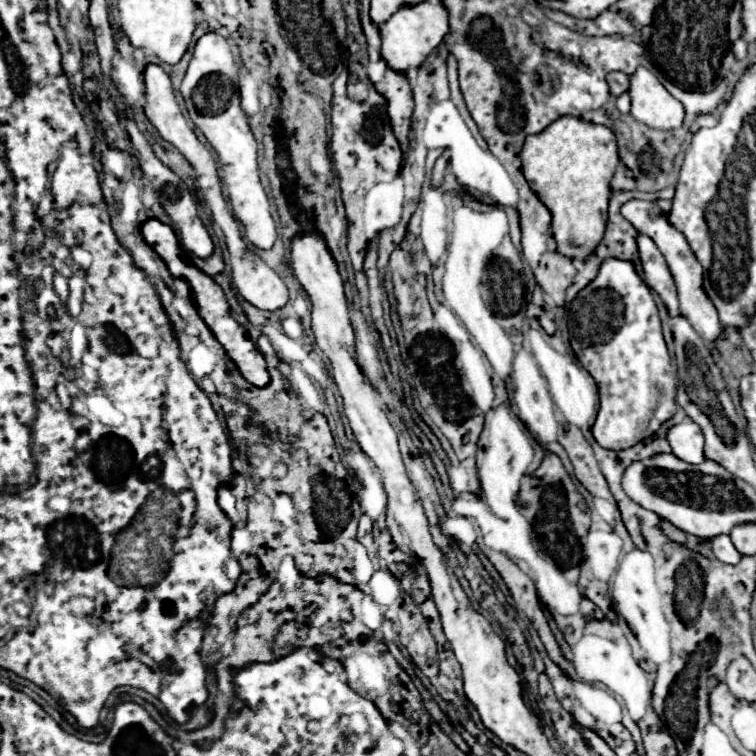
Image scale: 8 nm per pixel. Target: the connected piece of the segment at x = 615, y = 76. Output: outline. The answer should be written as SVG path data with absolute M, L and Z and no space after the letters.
M610 73L608 85L612 89L612 95L622 95L630 87L630 77L626 73Z

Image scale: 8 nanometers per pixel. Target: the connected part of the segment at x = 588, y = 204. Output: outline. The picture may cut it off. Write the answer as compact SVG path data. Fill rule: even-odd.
M564 115L542 133L528 135L520 157L526 181L552 213L558 251L572 259L588 259L598 247L608 221L610 181L620 163L616 135L606 125Z

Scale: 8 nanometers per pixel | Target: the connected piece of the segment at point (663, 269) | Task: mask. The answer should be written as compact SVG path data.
M638 235L638 249L646 285L662 297L670 315L678 315L680 309L676 303L676 283L672 283L672 273L668 271L668 263L664 263L664 255L660 255L660 249L648 235Z

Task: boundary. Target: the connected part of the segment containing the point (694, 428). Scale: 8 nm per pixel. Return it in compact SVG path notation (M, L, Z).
M684 419L668 431L668 443L672 453L686 463L702 463L704 461L704 435L692 419Z

